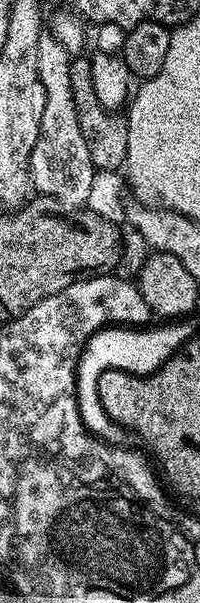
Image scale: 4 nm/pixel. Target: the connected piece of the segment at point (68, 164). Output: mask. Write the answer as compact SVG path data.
M43 32L37 47L37 75L45 87L45 115L41 119L39 138L31 152L30 171L36 194L52 197L65 207L83 207L89 199L96 168L73 107L73 87L69 83L72 60L72 54L67 54L66 47L57 38L51 37L50 32Z

